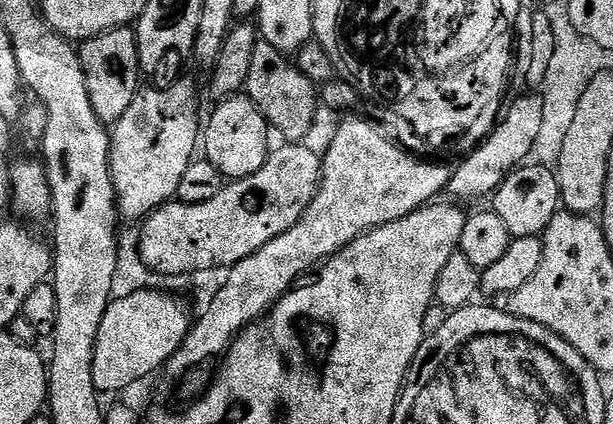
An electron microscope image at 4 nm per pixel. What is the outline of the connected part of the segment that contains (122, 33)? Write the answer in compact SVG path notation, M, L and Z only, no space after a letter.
M134 26L109 29L97 37L82 40L78 53L85 69L85 83L89 85L89 99L93 101L93 111L102 123L113 125L121 121L121 117L125 117L125 109L133 105L141 90L139 46L135 40Z

